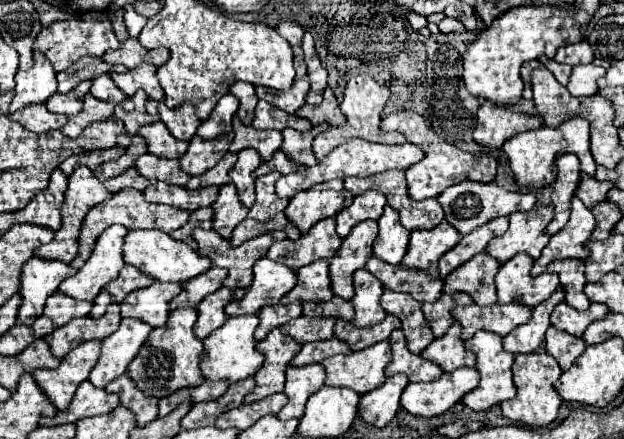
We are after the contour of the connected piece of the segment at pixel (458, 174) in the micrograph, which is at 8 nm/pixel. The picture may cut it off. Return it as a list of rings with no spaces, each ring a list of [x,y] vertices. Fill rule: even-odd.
[[[400,110],[396,114],[390,114],[382,120],[380,124],[382,132],[390,132],[396,130],[400,134],[406,136],[406,140],[410,144],[416,144],[418,148],[424,150],[426,158],[422,162],[418,162],[418,166],[410,166],[406,170],[406,180],[408,180],[408,196],[414,200],[426,200],[426,198],[436,198],[442,190],[446,190],[448,186],[454,186],[458,182],[464,180],[474,180],[474,182],[492,182],[496,176],[496,166],[498,162],[492,156],[474,156],[468,152],[462,152],[460,148],[456,148],[454,144],[444,142],[432,128],[430,124],[416,114],[414,110]]]

